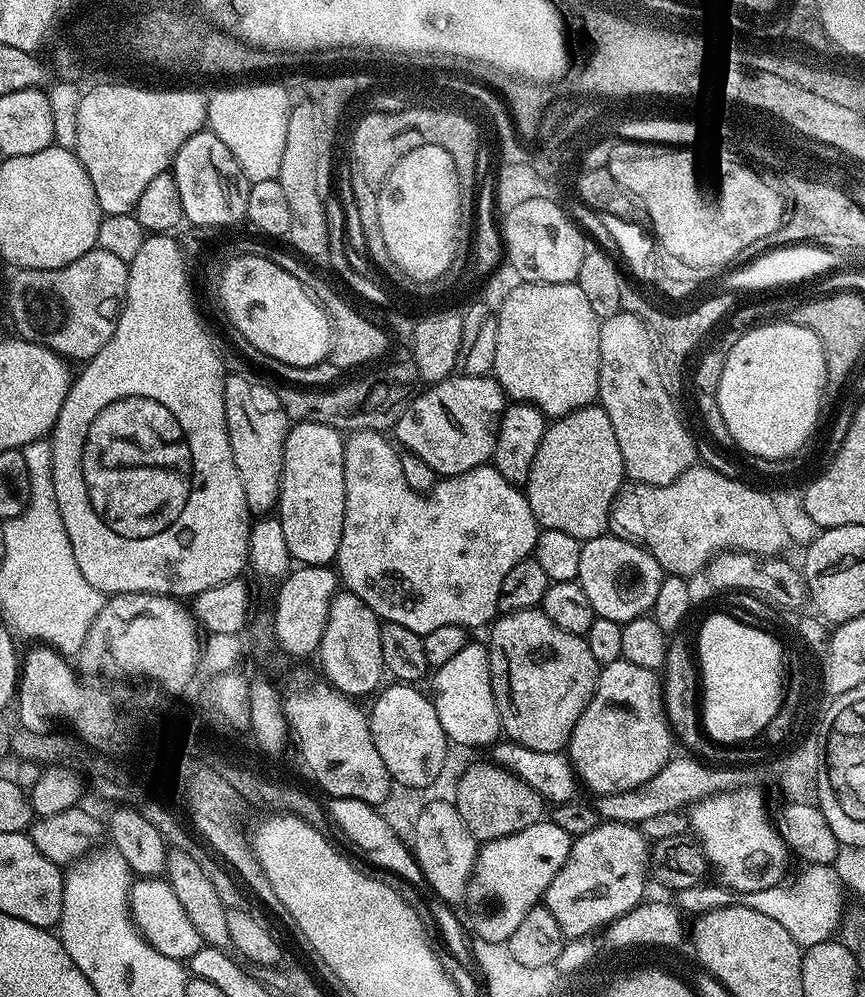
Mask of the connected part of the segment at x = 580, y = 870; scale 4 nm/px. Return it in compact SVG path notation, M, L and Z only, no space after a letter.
M597 823L594 830L573 839L572 849L562 870L554 874L554 882L550 882L550 886L544 891L542 904L557 918L558 926L565 937L575 938L595 933L595 928L603 929L645 899L648 864L650 868L650 844L639 827L630 824Z

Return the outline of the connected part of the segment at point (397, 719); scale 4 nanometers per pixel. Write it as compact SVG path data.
M399 682L389 683L379 689L376 701L368 712L370 734L378 755L386 762L386 770L395 783L402 786L431 788L436 784L444 763L448 760L450 741L438 722L438 710L431 699L419 691L419 687Z

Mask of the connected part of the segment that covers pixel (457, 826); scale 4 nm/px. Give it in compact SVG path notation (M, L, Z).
M435 798L425 807L419 815L410 848L421 866L424 883L428 888L432 887L448 904L456 904L467 897L468 881L476 866L478 841L470 834L466 822L462 822L462 814L458 814L451 799Z

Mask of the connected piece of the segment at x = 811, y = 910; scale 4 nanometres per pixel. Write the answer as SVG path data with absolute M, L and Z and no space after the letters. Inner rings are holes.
M813 864L807 867L796 882L784 888L777 886L766 890L754 890L753 892L733 892L719 883L701 882L689 888L677 888L674 892L674 903L681 913L699 914L708 911L709 908L725 908L731 904L741 904L750 910L758 910L758 914L766 914L766 918L774 918L794 938L801 949L809 948L815 944L823 944L839 929L841 912L846 907L843 900L842 885L836 877L835 867L826 864Z

